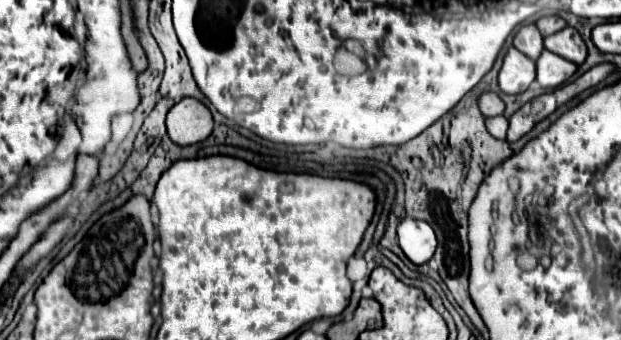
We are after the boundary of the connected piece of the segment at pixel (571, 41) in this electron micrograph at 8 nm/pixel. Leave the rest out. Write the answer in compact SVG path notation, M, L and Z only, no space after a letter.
M563 28L559 32L555 32L553 36L545 38L545 48L553 54L563 56L565 60L571 60L573 64L583 64L585 56L587 56L587 48L585 42L581 40L579 32L573 28Z

